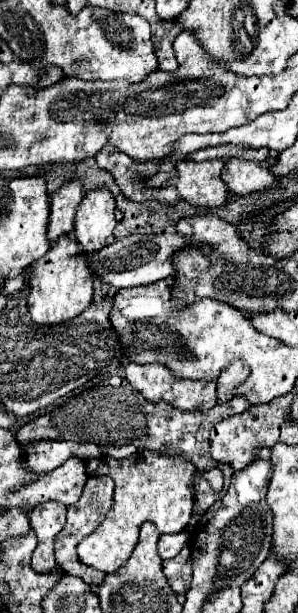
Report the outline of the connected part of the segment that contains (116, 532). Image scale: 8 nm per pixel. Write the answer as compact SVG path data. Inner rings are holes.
M148 449L138 451L140 453L120 461L114 457L102 457L96 461L96 469L94 461L90 463L90 475L108 475L114 479L114 503L106 513L104 523L100 523L96 531L78 543L77 555L84 565L96 567L104 573L112 573L126 563L138 539L138 529L144 521L152 521L160 533L178 533L188 527L192 515L192 487L196 475L200 475L194 463L186 461L184 457L172 457Z

